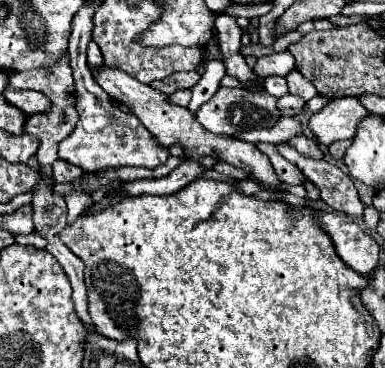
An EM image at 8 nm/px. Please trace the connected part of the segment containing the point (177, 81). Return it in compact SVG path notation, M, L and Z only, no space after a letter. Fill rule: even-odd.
M176 72L176 74L170 74L166 80L150 82L150 86L158 88L160 92L166 92L170 96L180 88L192 88L198 80L200 80L198 72Z

